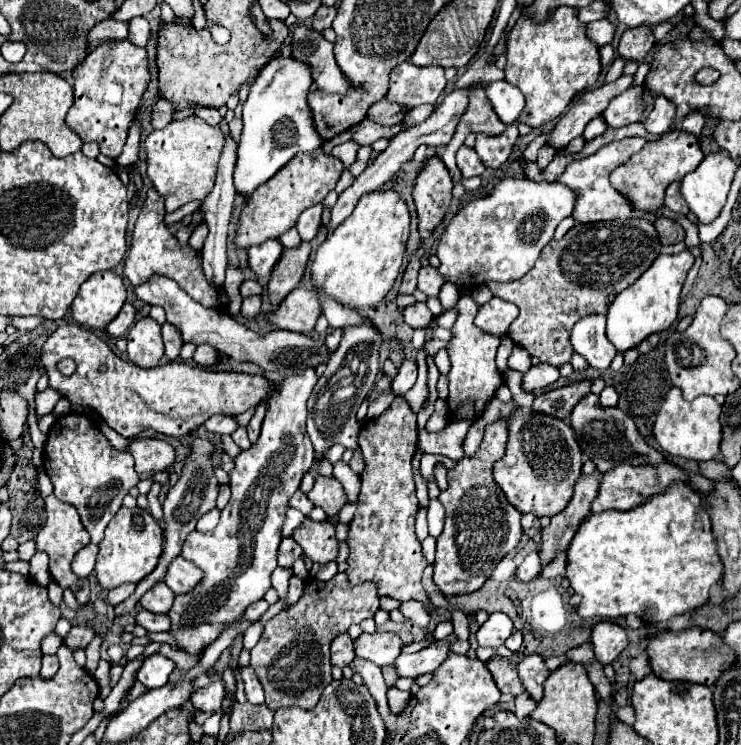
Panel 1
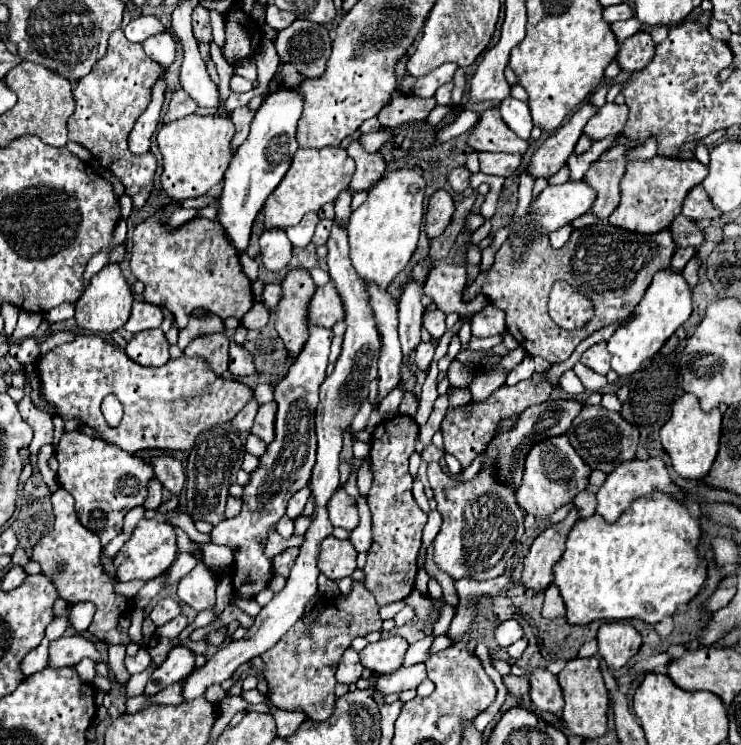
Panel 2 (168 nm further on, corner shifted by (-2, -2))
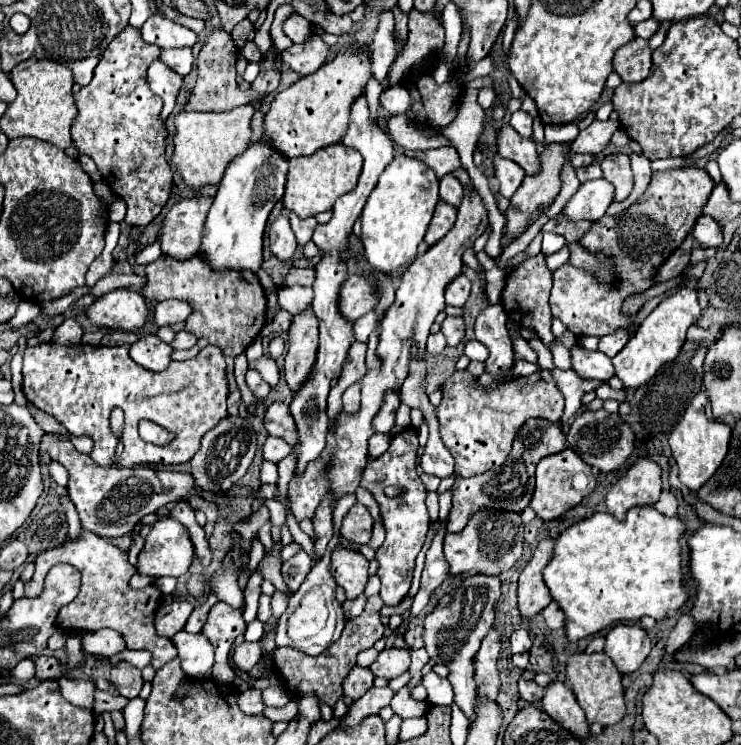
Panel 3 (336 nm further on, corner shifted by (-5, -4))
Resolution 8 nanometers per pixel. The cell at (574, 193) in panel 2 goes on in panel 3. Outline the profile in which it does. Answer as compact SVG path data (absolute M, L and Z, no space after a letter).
M604 178L584 182L562 208L562 216L566 216L566 220L572 220L572 222L600 220L606 208L612 204L612 192L614 192L614 186Z

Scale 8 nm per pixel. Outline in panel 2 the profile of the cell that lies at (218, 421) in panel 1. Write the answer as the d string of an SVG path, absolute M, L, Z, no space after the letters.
M253 398L253 402L247 402L247 406L231 420L231 424L233 424L235 428L239 428L239 430L251 430L253 418L255 418L257 410L259 410L259 402Z

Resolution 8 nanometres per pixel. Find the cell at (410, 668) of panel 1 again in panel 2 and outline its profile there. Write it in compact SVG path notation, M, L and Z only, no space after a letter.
M415 664L411 668L401 666L399 670L395 670L395 672L387 674L387 676L381 676L373 684L373 688L379 690L383 696L387 696L387 694L393 694L393 692L403 692L403 690L417 688L425 678L427 678L425 664Z

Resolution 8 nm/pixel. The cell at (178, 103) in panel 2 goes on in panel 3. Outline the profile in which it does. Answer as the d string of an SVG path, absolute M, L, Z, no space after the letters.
M214 28L208 38L202 42L200 54L198 54L198 78L196 86L190 92L184 112L226 112L234 110L242 104L250 104L258 96L252 92L242 92L236 84L236 72L234 72L234 62L236 62L236 46L230 34L226 34L222 28Z

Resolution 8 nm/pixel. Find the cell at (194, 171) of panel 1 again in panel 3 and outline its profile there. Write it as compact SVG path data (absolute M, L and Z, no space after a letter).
M252 104L234 108L230 112L184 112L178 114L174 120L176 132L174 132L174 156L172 164L180 172L184 184L192 190L200 190L208 184L218 184L222 180L222 174L226 166L242 154L250 144L250 120L252 120L254 108Z

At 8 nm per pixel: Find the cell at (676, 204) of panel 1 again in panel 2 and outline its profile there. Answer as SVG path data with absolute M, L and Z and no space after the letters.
M695 186L683 202L683 214L693 220L703 220L703 218L717 218L723 212L711 206L711 200L707 198L707 192L703 190L703 186Z

